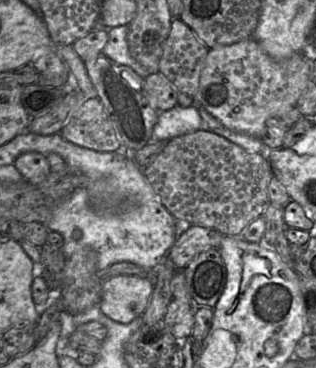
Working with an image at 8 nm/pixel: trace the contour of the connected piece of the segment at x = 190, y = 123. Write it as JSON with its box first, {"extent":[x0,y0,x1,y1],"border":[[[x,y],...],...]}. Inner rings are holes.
{"extent":[152,105,204,140],"border":[[[176,105],[170,110],[159,112],[152,140],[171,140],[200,129],[204,129],[204,122],[198,108],[194,105],[190,107]]]}

